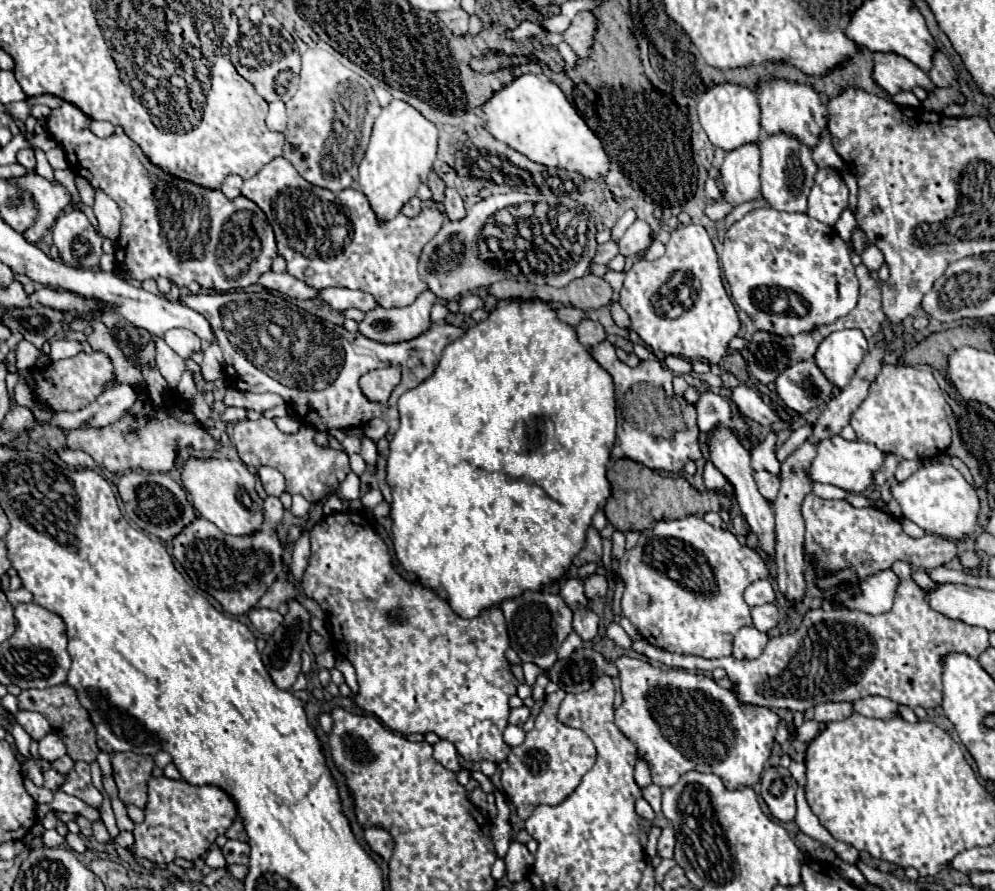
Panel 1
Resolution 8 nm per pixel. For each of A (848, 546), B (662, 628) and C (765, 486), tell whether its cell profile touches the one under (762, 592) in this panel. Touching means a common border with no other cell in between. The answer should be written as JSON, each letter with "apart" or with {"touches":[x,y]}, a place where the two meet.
{"A":"apart","B":{"touches":[747,586]},"C":"apart"}

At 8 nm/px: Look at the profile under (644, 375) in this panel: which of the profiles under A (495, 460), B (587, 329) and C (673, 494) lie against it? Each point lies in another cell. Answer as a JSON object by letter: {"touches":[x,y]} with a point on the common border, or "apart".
{"A":{"touches":[614,396]},"B":{"touches":[597,345]},"C":{"touches":[632,459]}}

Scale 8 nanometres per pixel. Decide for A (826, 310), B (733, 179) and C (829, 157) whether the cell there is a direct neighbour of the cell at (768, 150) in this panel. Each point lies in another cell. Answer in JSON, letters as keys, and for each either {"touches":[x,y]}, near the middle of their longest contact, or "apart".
{"A":{"touches":[785,211]},"B":{"touches":[760,168]},"C":{"touches":[813,159]}}

